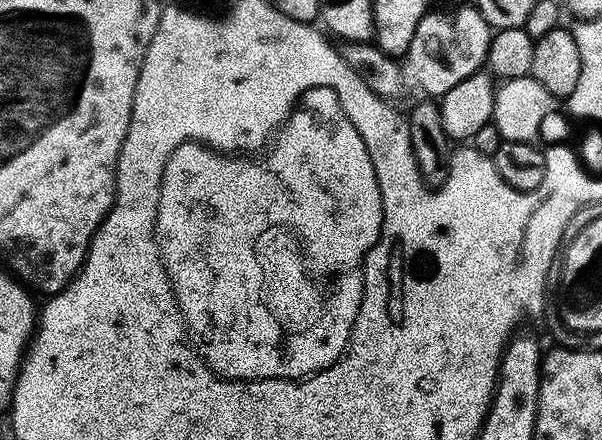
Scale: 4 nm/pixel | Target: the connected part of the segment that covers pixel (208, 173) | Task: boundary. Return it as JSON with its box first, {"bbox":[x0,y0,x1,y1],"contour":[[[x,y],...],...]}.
{"bbox":[156,87,384,379],"contour":[[[315,87],[300,96],[292,114],[259,157],[241,157],[220,149],[211,151],[203,142],[193,141],[178,145],[178,149],[170,153],[166,169],[162,173],[162,185],[158,193],[156,243],[160,247],[160,256],[164,259],[164,268],[168,270],[168,280],[172,283],[187,334],[208,367],[222,379],[307,379],[309,375],[317,375],[319,371],[334,366],[348,349],[354,321],[358,317],[364,296],[364,261],[368,258],[370,249],[380,240],[383,228],[384,206],[374,173],[374,161],[370,161],[366,144],[362,142],[362,137],[358,137],[354,121],[346,117],[346,109],[342,109],[338,93],[334,93],[334,89]]]}

